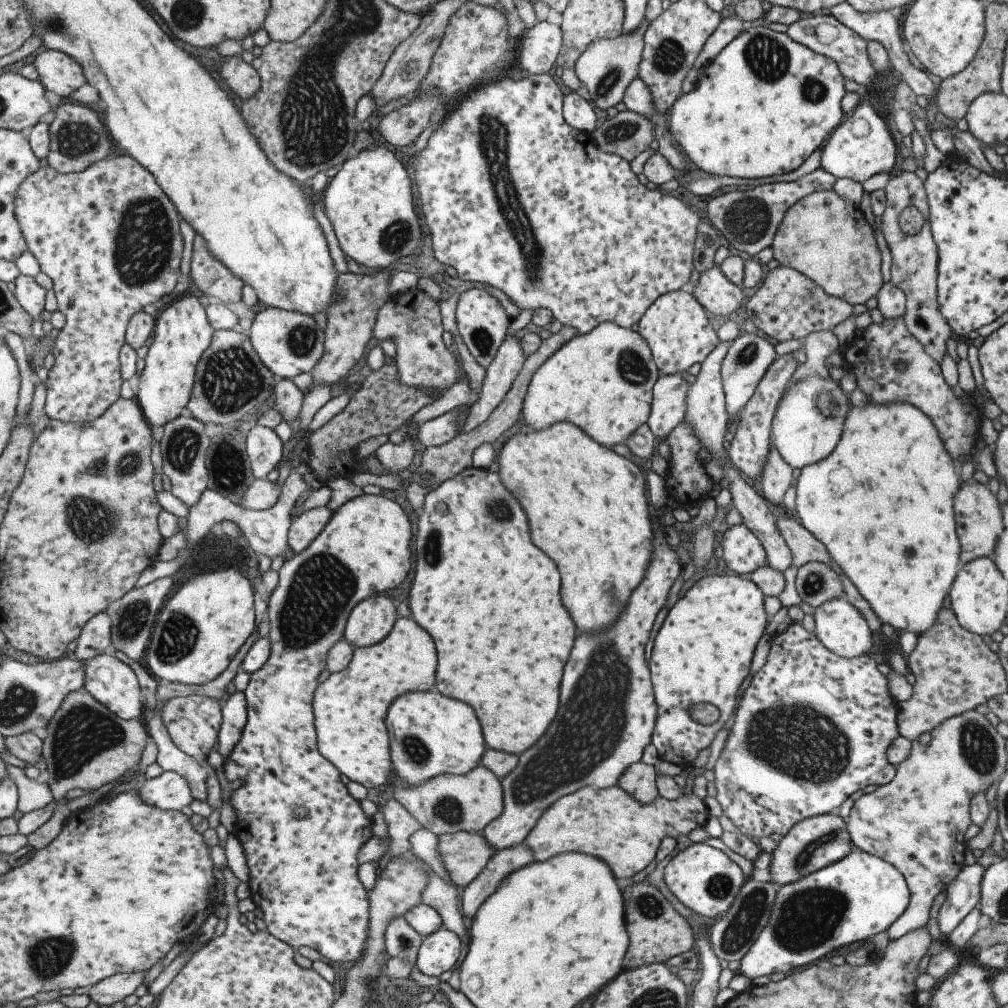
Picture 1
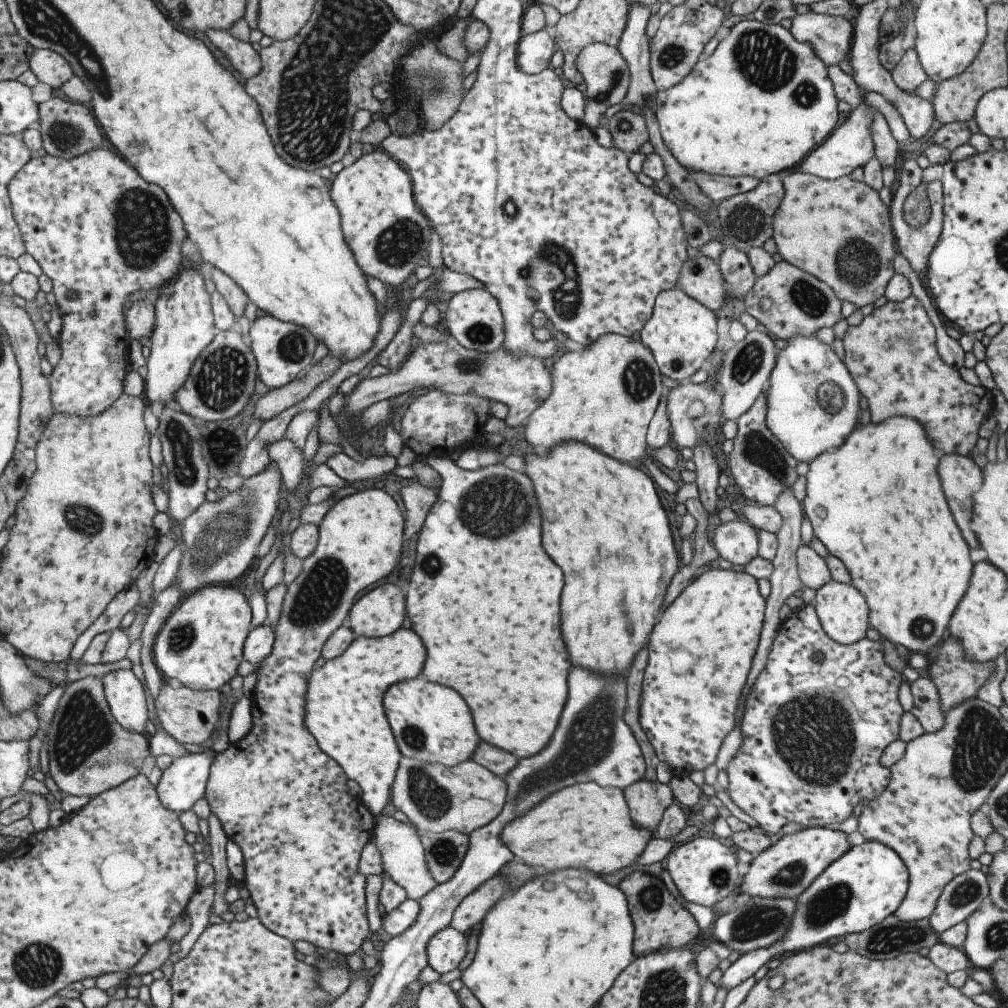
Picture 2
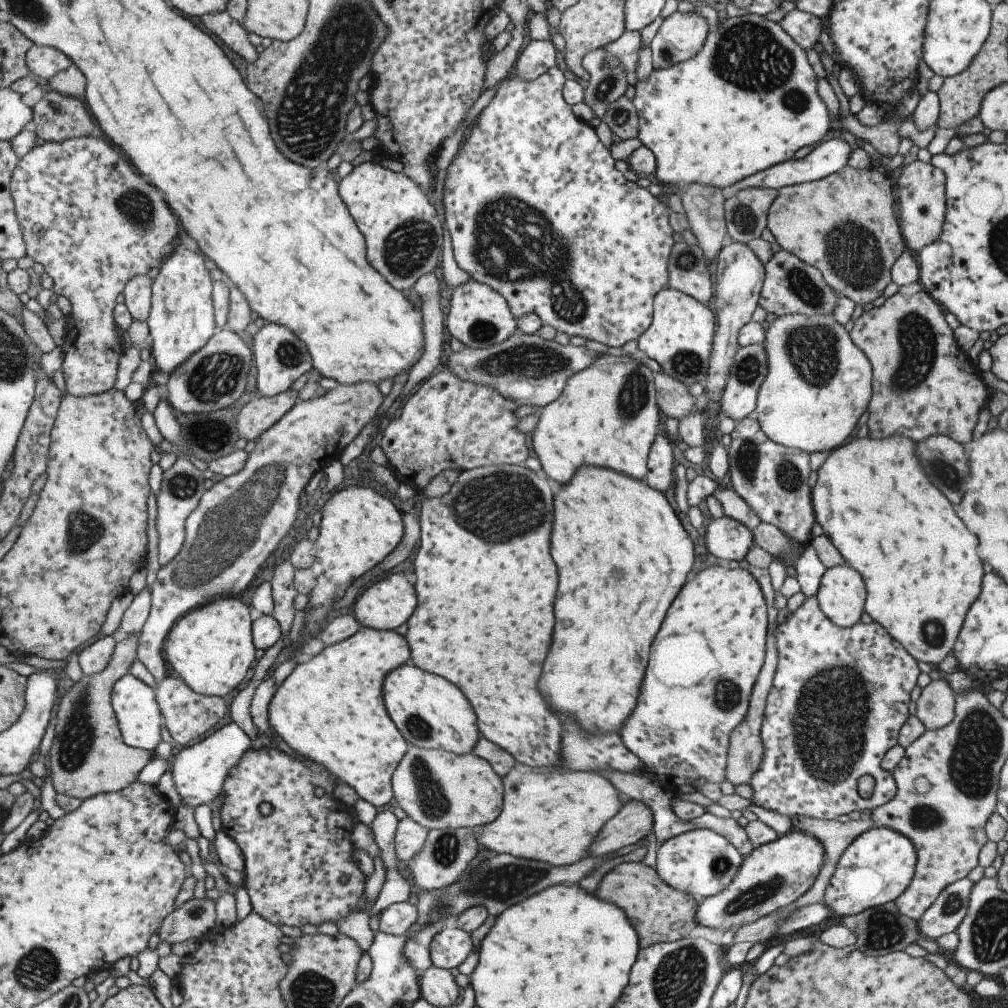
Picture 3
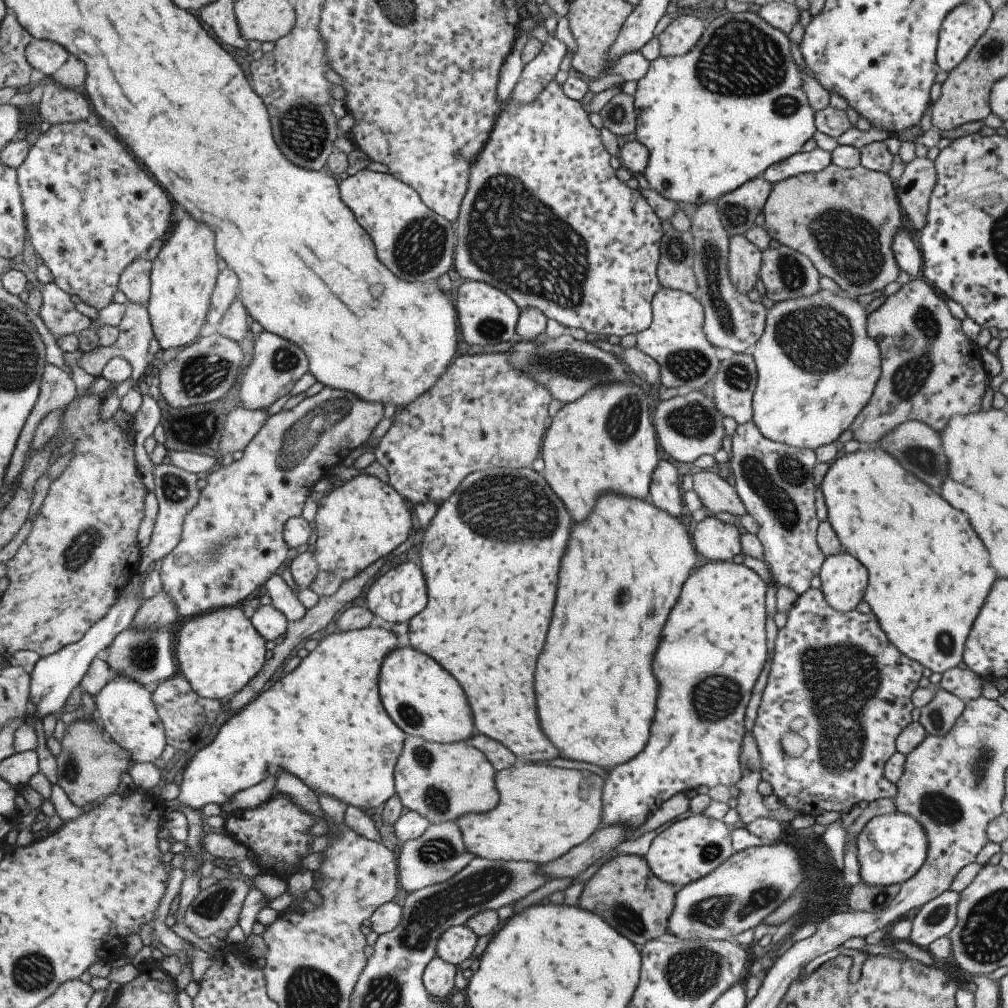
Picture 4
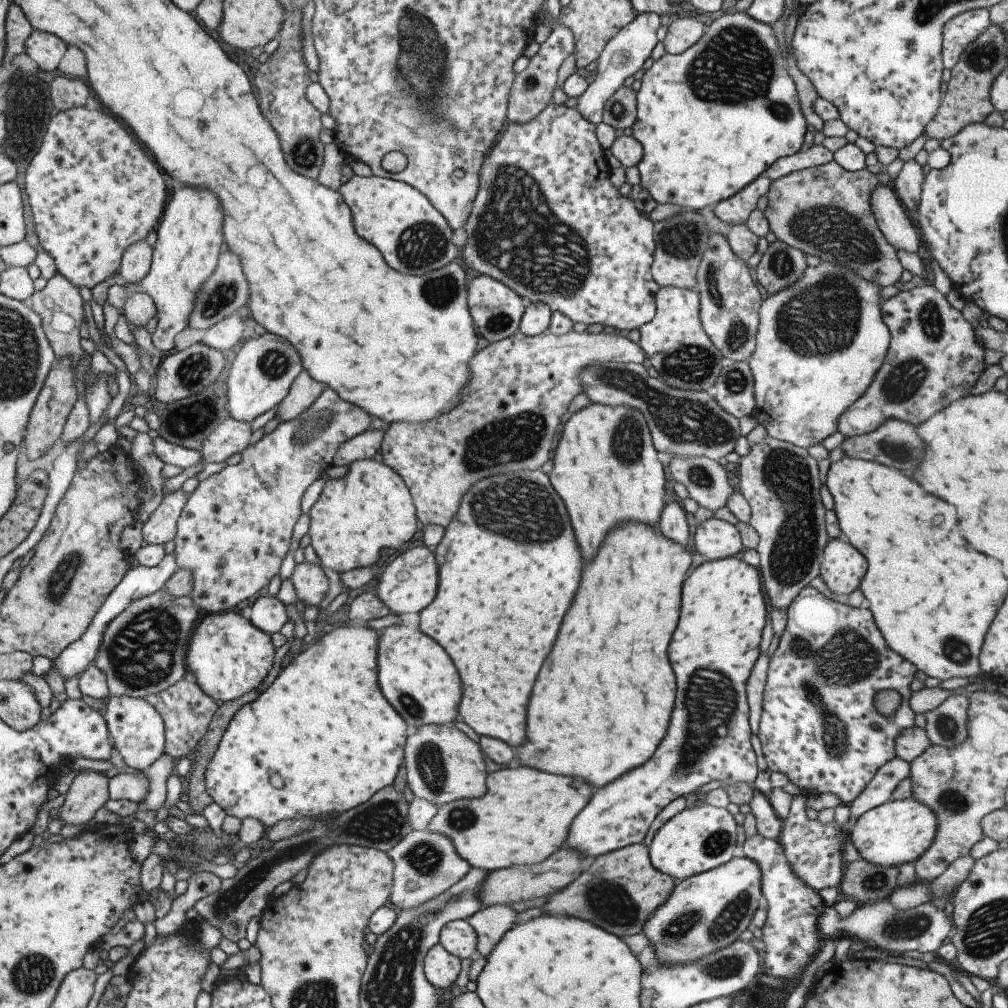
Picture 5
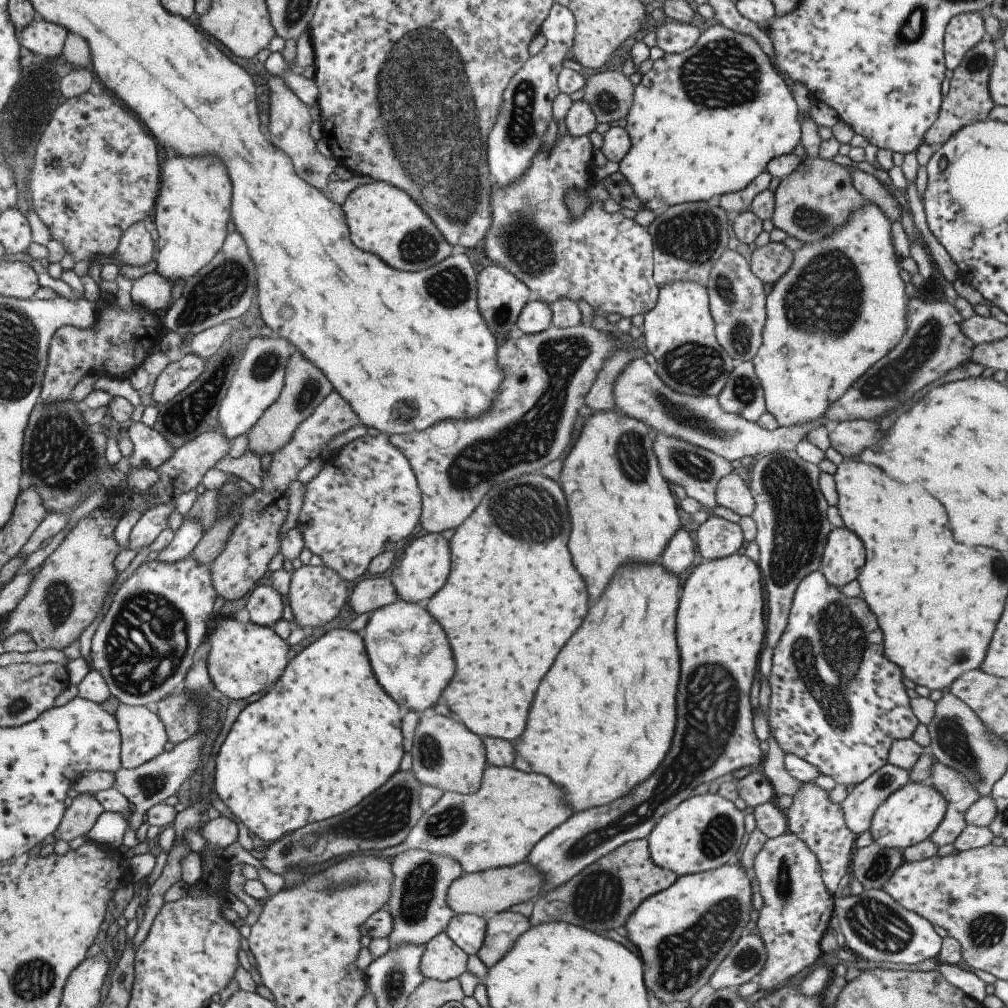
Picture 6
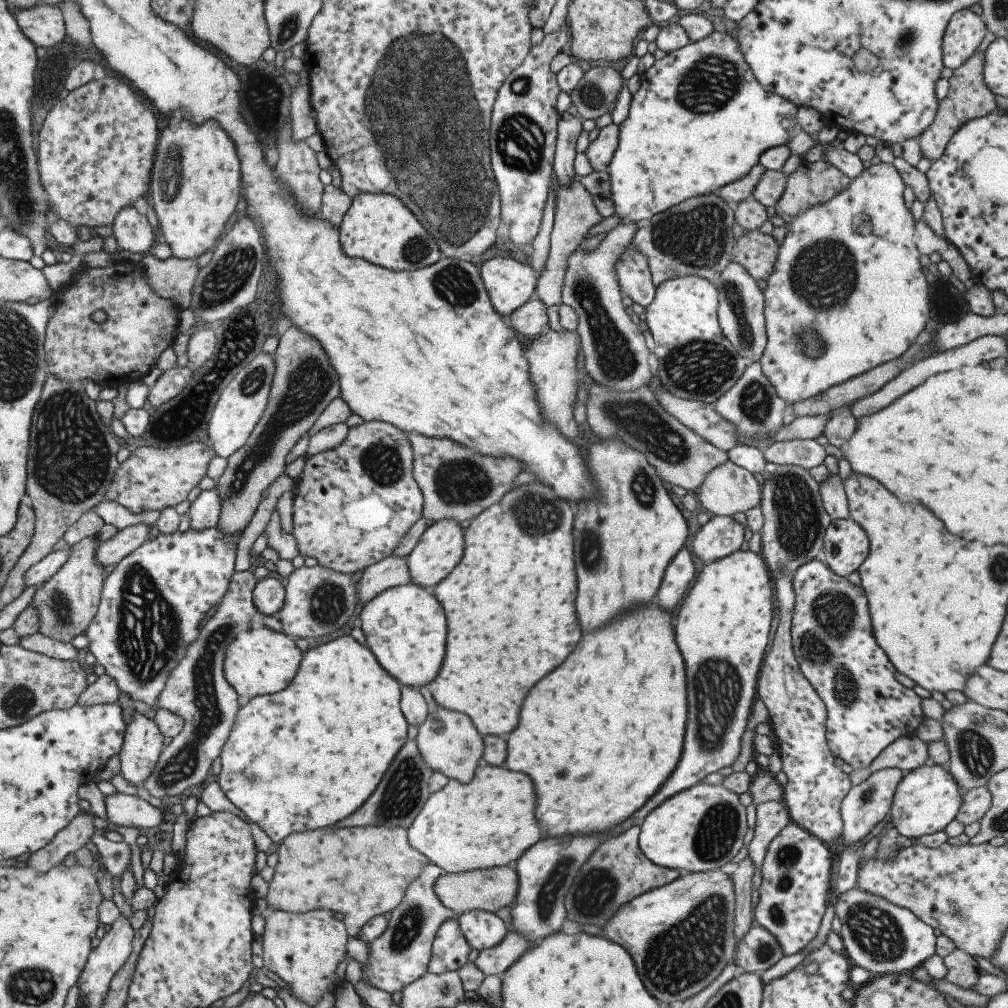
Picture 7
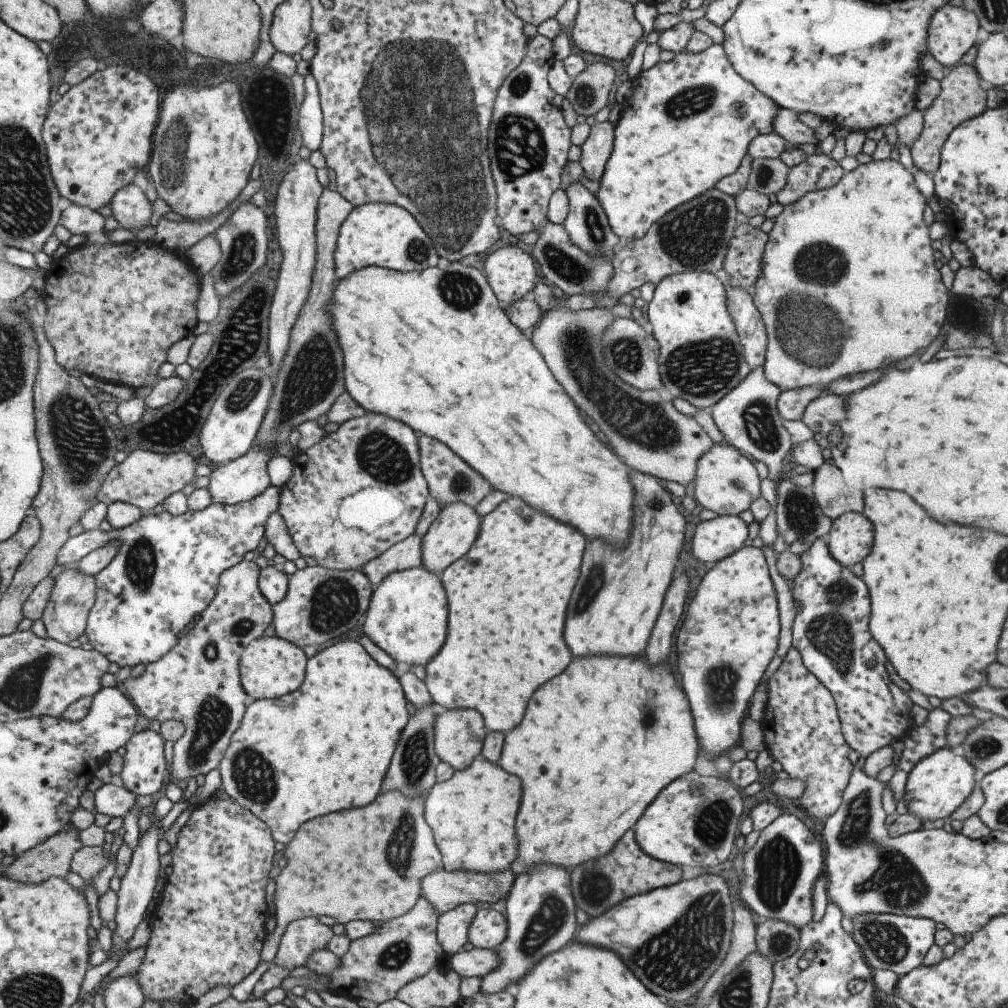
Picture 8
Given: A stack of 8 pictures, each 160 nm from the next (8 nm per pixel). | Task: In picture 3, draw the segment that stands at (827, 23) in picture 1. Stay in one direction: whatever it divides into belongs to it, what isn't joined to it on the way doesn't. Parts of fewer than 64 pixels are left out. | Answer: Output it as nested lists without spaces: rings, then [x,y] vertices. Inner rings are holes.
[[[793,9],[785,14],[784,18],[778,23],[781,28],[798,44],[804,51],[815,46],[819,42],[819,34],[821,34],[821,22],[825,22],[824,18],[820,19],[812,14]]]

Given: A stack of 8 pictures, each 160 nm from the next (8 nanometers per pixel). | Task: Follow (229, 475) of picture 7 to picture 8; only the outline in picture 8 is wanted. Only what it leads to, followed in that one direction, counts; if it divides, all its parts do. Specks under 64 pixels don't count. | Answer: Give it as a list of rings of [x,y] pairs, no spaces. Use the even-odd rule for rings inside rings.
[[[325,189],[320,194],[314,222],[315,262],[308,297],[288,336],[288,347],[284,358],[280,360],[277,374],[273,377],[268,407],[252,440],[252,446],[254,443],[265,451],[273,451],[276,445],[287,441],[293,428],[307,421],[315,421],[321,414],[326,414],[335,399],[345,391],[342,356],[335,336],[329,332],[330,317],[324,306],[330,299],[336,280],[333,261],[338,228],[352,207],[337,191]]]

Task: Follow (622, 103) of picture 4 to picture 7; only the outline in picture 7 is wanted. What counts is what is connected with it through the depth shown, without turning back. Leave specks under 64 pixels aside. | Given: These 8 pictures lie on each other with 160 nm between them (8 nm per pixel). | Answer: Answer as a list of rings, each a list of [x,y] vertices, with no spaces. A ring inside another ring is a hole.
[[[597,66],[584,72],[575,88],[569,94],[570,102],[577,110],[576,114],[582,120],[595,120],[607,112],[611,114],[623,82],[620,72],[611,67]]]

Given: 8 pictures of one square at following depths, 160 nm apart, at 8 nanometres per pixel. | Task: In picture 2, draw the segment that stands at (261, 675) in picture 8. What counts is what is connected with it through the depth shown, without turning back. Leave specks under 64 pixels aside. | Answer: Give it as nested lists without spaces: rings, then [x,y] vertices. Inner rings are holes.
[[[205,585],[181,598],[159,627],[152,645],[152,662],[162,680],[177,678],[193,690],[218,690],[242,661],[242,646],[252,629],[251,617],[248,601],[230,585]]]

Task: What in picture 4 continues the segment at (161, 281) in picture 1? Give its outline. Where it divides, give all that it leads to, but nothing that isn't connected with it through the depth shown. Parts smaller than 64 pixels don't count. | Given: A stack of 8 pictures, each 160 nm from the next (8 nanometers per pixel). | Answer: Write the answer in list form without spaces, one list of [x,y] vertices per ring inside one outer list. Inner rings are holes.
[[[77,120],[62,124],[53,124],[45,132],[39,134],[36,143],[30,148],[23,163],[15,170],[16,182],[20,194],[23,212],[25,213],[25,226],[29,234],[31,248],[37,253],[38,260],[51,272],[53,283],[69,296],[77,296],[83,304],[89,304],[96,311],[112,304],[113,294],[118,290],[118,279],[125,266],[132,264],[139,256],[144,256],[153,240],[163,239],[163,234],[169,230],[171,220],[171,204],[165,192],[157,186],[157,182],[141,170],[141,166],[133,160],[133,156],[125,150],[125,146],[106,132],[104,124],[89,125],[86,120]]]

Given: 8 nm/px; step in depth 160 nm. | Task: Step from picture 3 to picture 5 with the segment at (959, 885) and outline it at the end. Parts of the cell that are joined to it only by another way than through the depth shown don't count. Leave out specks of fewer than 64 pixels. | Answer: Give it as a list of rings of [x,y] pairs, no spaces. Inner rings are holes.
[[[887,897],[863,905],[858,904],[849,918],[839,921],[833,907],[823,907],[816,925],[821,938],[832,932],[839,932],[839,935],[850,936],[852,940],[863,940],[867,947],[885,949],[893,955],[901,955],[909,950],[933,953],[952,928],[952,922],[949,921],[943,907],[936,907],[932,902],[927,902],[901,911],[893,907]]]

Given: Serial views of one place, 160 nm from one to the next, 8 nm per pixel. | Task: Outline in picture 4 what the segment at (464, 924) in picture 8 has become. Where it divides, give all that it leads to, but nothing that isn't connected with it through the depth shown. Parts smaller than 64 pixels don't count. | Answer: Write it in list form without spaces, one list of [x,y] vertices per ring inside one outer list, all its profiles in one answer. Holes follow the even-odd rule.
[[[436,956],[427,963],[420,980],[431,997],[445,998],[445,995],[451,992],[455,969],[455,966]]]

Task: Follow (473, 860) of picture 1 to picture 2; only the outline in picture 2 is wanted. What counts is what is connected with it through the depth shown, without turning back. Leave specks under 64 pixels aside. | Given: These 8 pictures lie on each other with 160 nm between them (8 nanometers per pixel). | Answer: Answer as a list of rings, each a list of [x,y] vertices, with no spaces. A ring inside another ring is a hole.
[[[448,830],[419,836],[424,859],[436,884],[447,882],[463,860],[468,847],[468,835]]]

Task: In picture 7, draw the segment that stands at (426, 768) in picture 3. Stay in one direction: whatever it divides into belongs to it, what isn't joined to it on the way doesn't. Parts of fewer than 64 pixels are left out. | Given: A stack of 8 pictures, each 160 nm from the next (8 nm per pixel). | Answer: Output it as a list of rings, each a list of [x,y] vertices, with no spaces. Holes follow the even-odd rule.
[[[439,708],[427,713],[427,718],[417,727],[414,741],[423,762],[433,773],[445,775],[448,780],[456,780],[462,785],[469,784],[474,770],[482,763],[482,735],[476,731],[466,714],[457,711]]]

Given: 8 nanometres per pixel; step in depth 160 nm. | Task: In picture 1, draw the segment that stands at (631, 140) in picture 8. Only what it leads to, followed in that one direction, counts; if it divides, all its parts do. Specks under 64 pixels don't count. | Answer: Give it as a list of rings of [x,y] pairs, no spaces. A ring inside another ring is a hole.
[[[766,26],[749,28],[741,31],[719,54],[699,72],[694,87],[687,94],[681,94],[671,108],[669,131],[676,138],[678,145],[685,151],[686,156],[697,168],[713,174],[713,176],[735,176],[735,178],[747,178],[747,180],[761,180],[761,178],[773,178],[785,172],[795,170],[816,148],[821,147],[828,136],[843,121],[844,112],[841,110],[841,99],[845,96],[843,87],[844,78],[841,76],[834,60],[825,55],[813,52],[802,44],[793,42],[785,33],[769,30]]]

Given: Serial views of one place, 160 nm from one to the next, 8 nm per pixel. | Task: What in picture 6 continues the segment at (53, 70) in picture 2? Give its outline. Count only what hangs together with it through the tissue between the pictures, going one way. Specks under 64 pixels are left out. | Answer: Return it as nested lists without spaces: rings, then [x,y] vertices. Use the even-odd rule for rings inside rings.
[[[34,18],[21,32],[18,32],[16,39],[25,52],[55,58],[61,52],[65,36],[67,36],[65,28]]]

